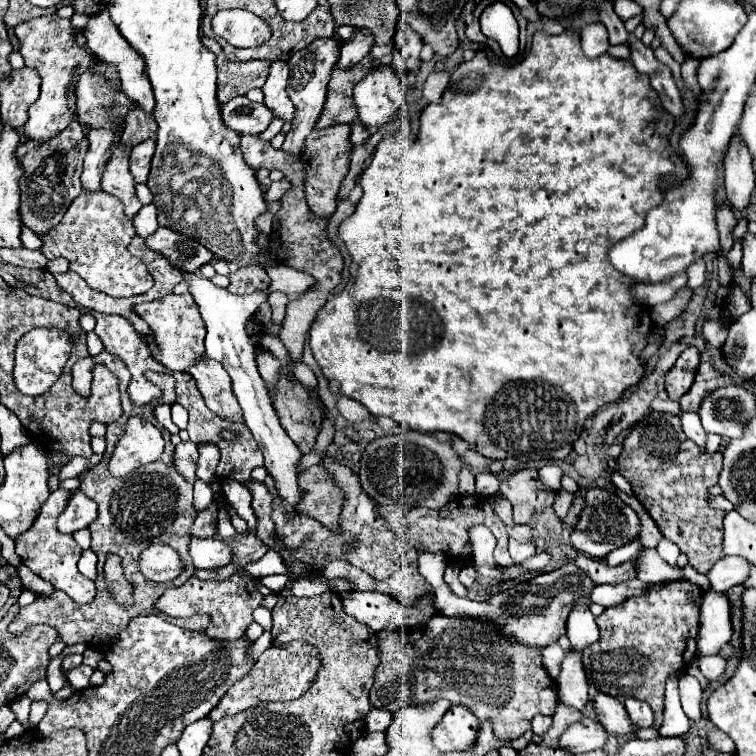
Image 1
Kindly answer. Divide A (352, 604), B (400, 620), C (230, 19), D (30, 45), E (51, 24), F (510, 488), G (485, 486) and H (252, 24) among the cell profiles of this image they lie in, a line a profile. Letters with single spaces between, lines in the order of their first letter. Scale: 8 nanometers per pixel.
A B
C H
D E
F
G

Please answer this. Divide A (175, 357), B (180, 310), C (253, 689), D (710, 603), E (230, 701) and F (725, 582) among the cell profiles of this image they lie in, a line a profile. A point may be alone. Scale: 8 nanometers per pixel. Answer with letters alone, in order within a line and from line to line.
A B
C E
D
F

